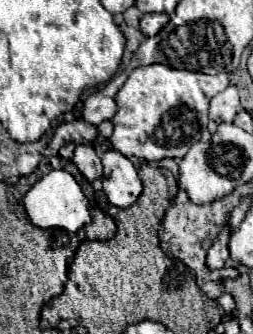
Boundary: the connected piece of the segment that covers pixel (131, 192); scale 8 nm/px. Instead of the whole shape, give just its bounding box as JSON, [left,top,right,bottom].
[101,151,141,207]

